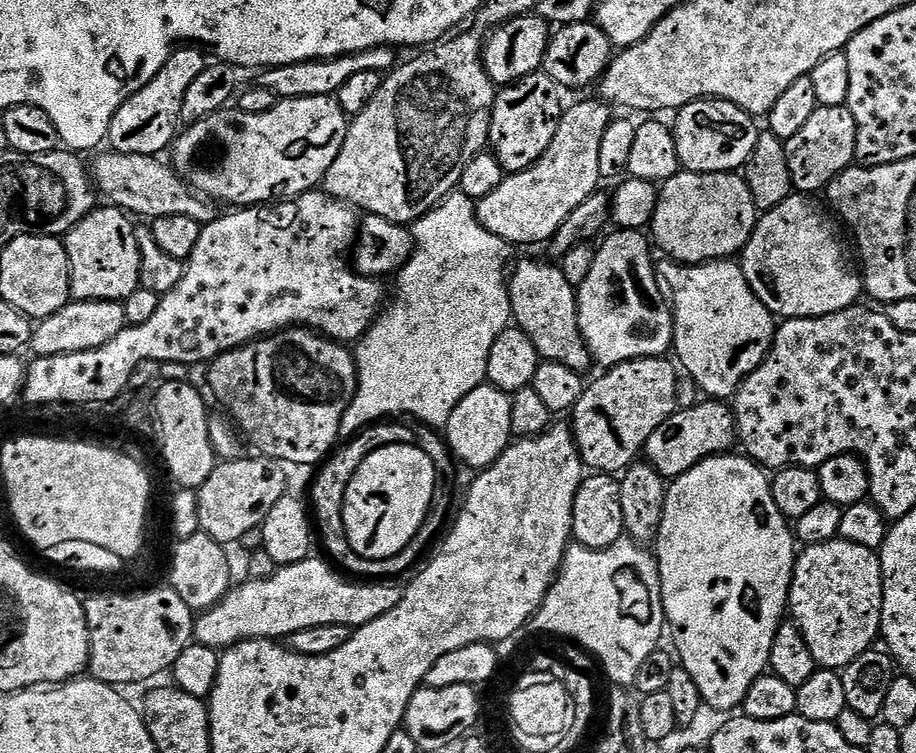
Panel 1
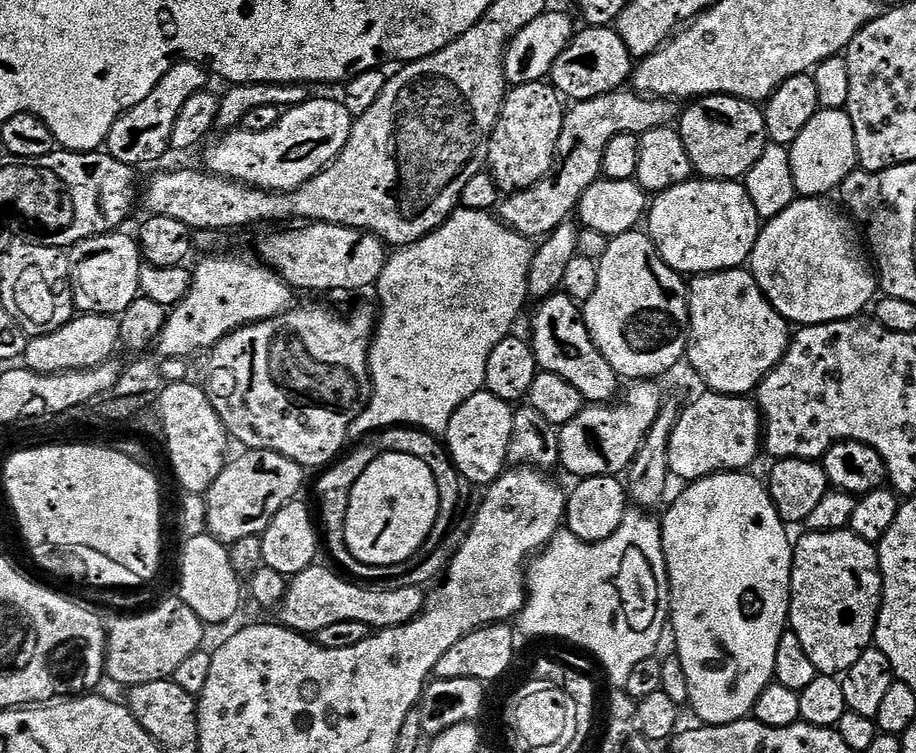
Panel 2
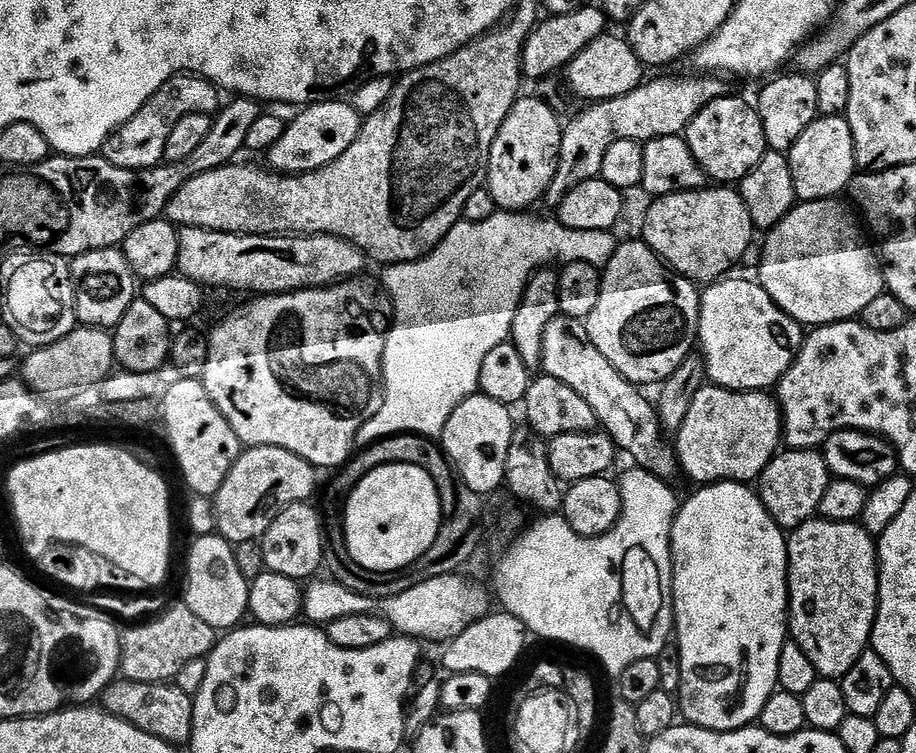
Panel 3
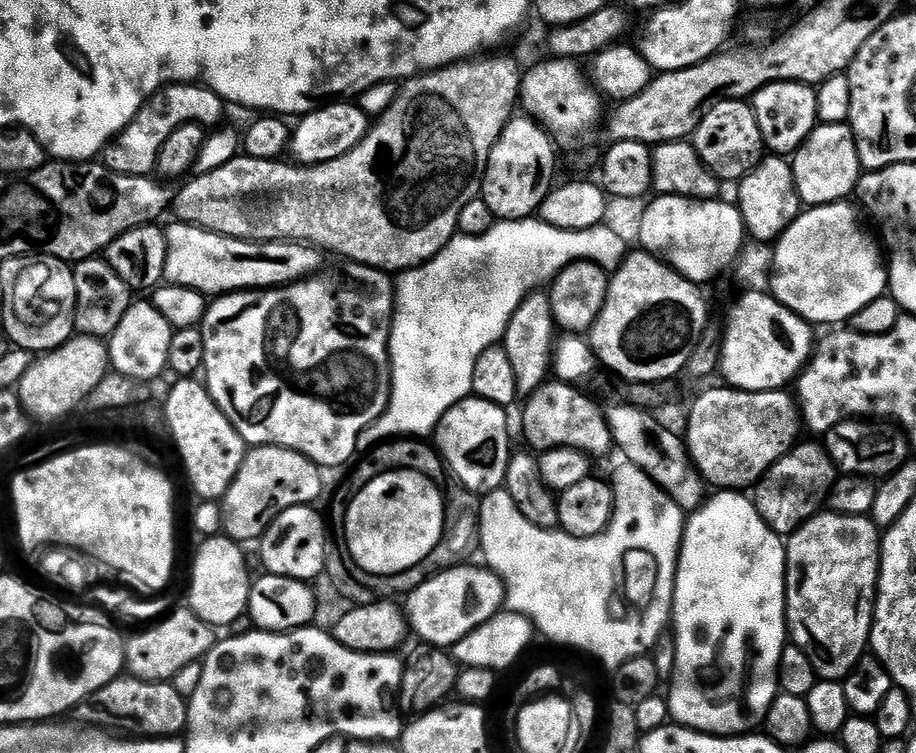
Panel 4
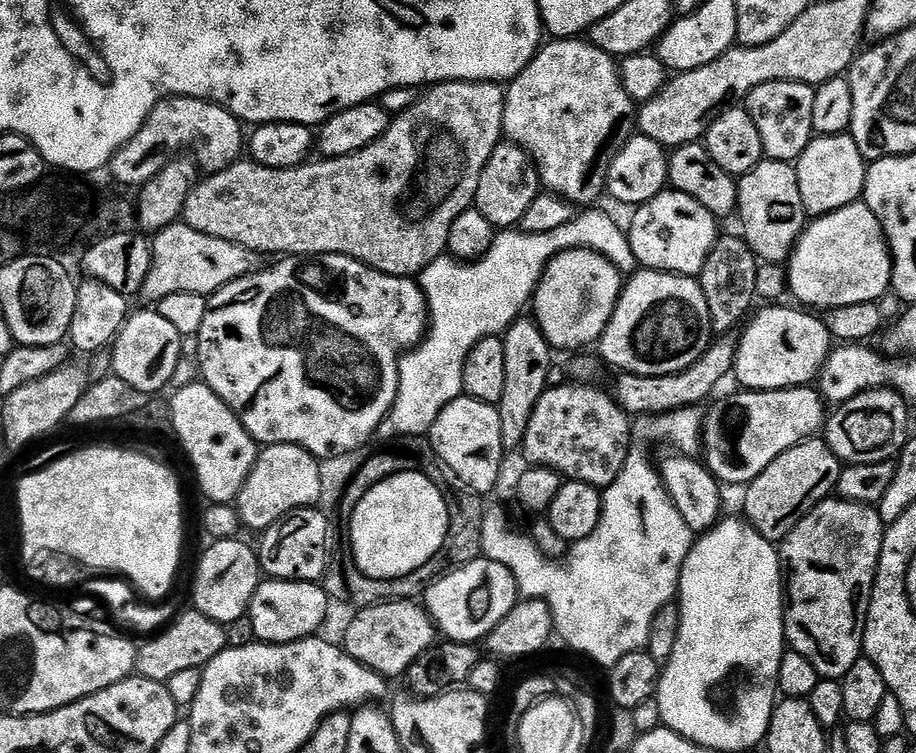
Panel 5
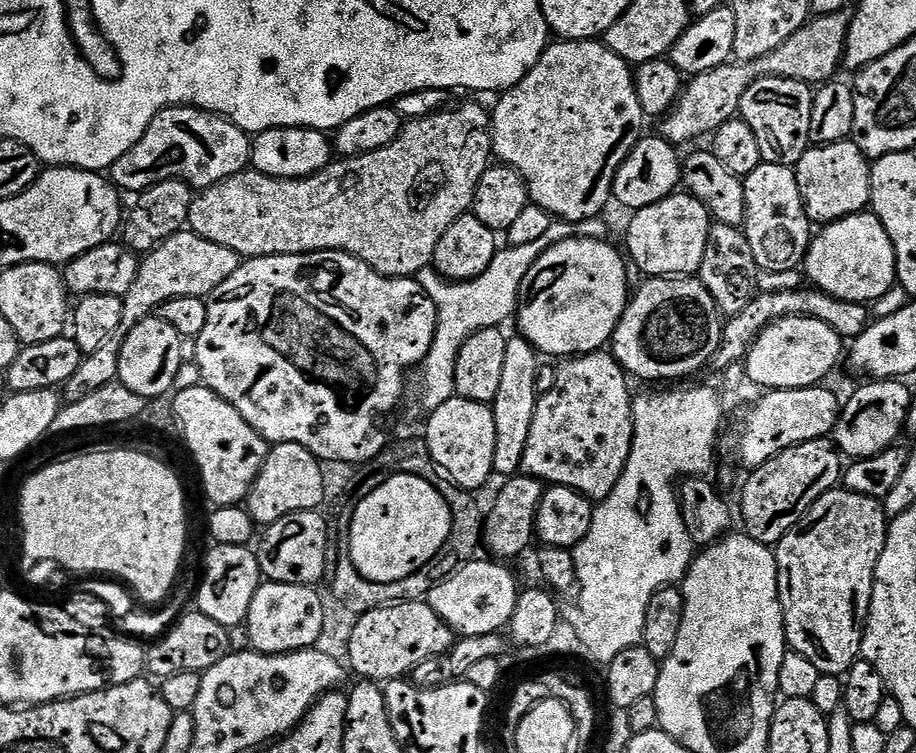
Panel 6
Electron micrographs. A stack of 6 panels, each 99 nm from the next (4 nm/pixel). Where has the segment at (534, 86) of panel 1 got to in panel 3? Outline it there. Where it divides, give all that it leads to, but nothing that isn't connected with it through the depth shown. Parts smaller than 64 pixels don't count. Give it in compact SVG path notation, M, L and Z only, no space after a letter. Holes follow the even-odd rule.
M521 95L516 105L506 114L506 122L490 146L490 162L486 187L494 198L497 209L523 213L531 204L543 201L560 161L560 143L564 137L562 120L544 100L536 96Z

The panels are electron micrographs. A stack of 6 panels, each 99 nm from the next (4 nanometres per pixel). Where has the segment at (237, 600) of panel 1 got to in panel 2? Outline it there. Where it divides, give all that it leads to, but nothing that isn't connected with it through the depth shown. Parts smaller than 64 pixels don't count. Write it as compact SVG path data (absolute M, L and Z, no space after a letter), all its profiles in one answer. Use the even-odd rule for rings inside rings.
M313 566L302 570L302 574L291 577L284 601L278 605L279 623L296 632L315 634L322 626L331 626L334 622L362 622L369 629L396 628L399 624L408 624L424 611L426 592L423 587L403 588L402 590L370 590L354 586L339 571Z

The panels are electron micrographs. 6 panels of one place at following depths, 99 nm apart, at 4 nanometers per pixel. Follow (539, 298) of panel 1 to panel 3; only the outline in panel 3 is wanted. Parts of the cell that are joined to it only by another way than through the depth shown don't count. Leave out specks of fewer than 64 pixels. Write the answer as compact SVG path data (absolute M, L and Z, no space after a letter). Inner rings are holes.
M558 315L546 326L546 334L542 342L542 372L543 375L558 378L558 382L566 382L574 394L578 394L594 410L599 427L611 437L621 453L629 452L635 463L647 472L652 472L661 480L671 481L671 476L678 472L677 451L670 443L669 437L660 426L660 416L656 413L656 405L651 399L643 396L641 389L632 384L622 375L617 368L609 362L606 354L590 342L587 327L581 321L570 318L566 315Z

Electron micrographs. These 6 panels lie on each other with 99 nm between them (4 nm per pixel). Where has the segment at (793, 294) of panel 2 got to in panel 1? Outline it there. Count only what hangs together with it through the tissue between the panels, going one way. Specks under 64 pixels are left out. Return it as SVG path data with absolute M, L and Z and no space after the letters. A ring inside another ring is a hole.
M793 194L769 212L763 213L757 219L756 229L752 231L742 253L746 282L750 282L754 294L777 318L801 320L841 312L853 307L859 301L856 299L864 292L861 269L854 263L853 253L852 256L848 253L848 248L840 237L841 225L829 215L823 203L815 204L812 200L815 199L808 194Z

